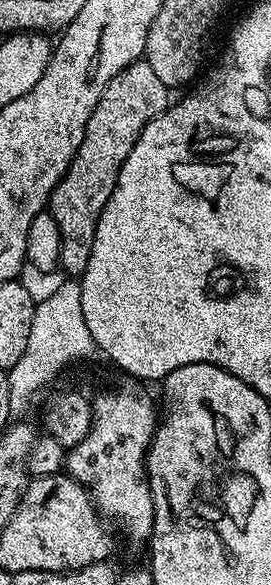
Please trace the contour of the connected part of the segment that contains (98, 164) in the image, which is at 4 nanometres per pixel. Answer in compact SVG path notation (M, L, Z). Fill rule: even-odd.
M144 60L128 64L128 68L124 68L124 72L117 74L108 88L104 88L86 125L84 140L72 164L66 169L65 176L50 193L48 203L49 214L56 224L60 224L61 269L67 275L81 276L84 268L88 268L88 256L92 256L92 240L96 236L98 217L100 212L104 212L104 204L108 204L108 196L112 196L116 188L120 168L124 160L128 160L128 152L132 152L140 132L144 132L148 123L171 105L170 94L164 80L156 77L152 64Z

